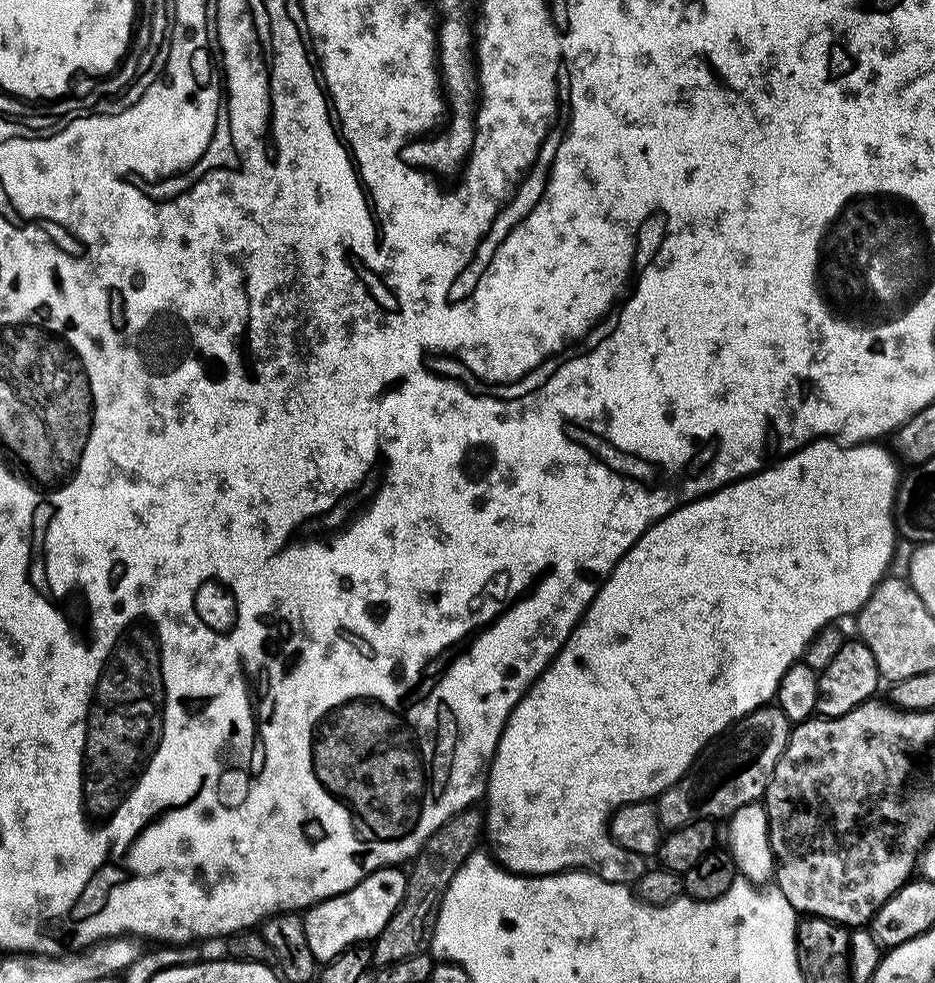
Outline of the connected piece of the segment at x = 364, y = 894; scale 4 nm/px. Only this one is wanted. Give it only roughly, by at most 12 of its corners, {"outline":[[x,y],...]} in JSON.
{"outline":[[380,868],[303,913],[316,961],[375,941],[408,878]]}

